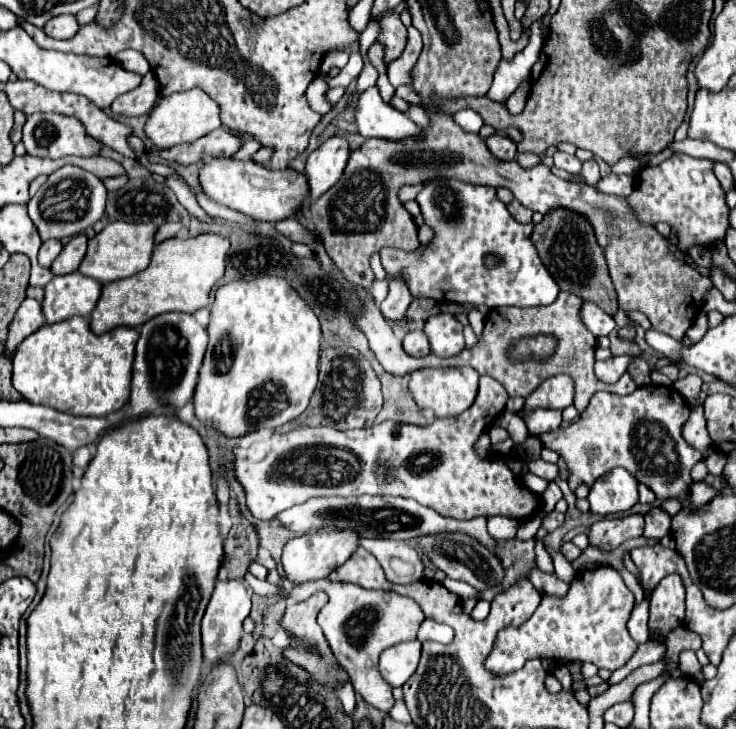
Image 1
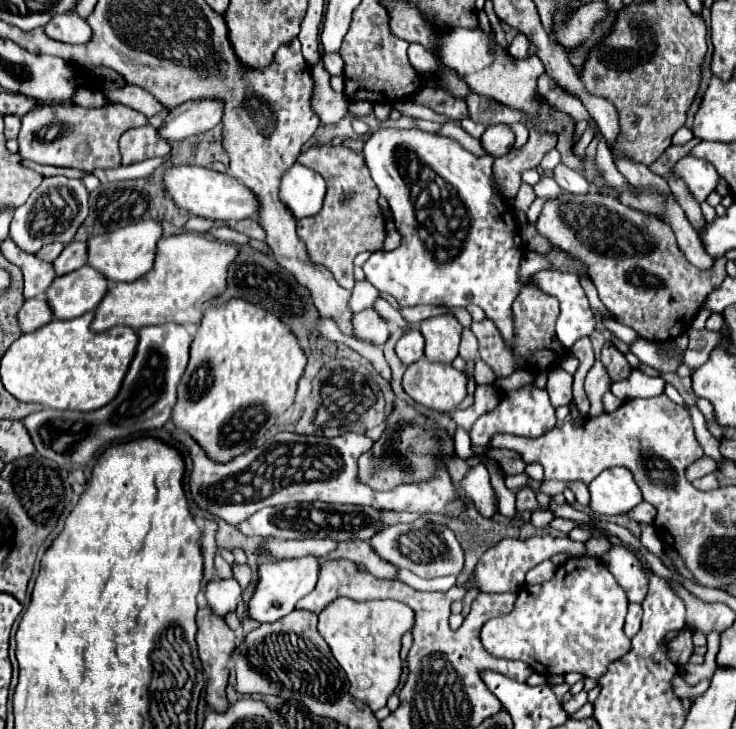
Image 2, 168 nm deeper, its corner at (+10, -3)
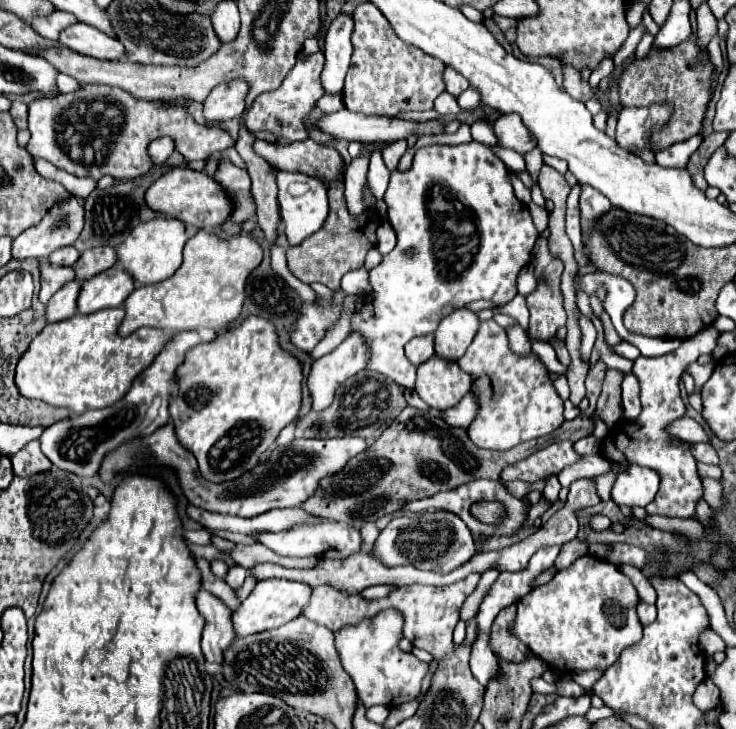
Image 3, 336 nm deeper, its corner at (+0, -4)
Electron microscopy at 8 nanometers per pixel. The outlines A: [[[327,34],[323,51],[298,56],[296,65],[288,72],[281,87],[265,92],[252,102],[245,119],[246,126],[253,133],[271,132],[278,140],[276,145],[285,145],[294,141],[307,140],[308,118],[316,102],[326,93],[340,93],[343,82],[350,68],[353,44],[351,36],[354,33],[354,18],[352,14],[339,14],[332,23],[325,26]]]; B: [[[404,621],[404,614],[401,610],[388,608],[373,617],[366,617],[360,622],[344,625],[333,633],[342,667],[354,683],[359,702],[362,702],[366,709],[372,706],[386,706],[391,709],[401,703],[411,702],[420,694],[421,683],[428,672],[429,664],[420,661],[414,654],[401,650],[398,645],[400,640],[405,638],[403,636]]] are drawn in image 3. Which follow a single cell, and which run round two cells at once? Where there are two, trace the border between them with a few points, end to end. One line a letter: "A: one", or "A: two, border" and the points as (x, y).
A: two, border (323, 51), (324, 63), (320, 78), (321, 85), (327, 92)
B: one

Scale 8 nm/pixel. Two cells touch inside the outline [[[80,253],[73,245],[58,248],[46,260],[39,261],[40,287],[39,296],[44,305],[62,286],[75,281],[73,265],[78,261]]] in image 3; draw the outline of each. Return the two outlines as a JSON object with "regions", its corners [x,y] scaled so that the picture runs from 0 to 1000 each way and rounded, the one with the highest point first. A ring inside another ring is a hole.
{"regions":[[[[99,336],[87,337],[86,340],[79,340],[75,346],[68,348],[68,353],[63,358],[68,359],[73,365],[92,365],[99,366],[99,364],[106,358],[109,347],[103,339]]],[[[63,357],[53,358],[54,394],[53,406],[60,418],[68,413],[69,406],[84,392],[102,385],[99,366],[73,365]]]]}

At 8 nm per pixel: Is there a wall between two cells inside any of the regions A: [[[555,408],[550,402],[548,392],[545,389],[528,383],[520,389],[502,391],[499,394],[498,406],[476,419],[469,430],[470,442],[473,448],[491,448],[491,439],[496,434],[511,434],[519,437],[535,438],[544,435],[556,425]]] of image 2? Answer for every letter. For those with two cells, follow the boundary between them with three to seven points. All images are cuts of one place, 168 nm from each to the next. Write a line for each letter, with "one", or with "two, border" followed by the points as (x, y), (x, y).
A: one

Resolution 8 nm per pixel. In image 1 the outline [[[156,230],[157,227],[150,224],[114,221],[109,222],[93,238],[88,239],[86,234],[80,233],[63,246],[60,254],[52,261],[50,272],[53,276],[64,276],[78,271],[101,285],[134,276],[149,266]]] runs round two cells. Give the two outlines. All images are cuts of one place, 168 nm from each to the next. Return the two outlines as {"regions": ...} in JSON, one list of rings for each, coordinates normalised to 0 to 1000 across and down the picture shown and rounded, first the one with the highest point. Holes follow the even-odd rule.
{"regions":[[[[148,305],[137,318],[120,328],[117,350],[105,372],[111,379],[132,384],[137,391],[182,379],[202,365],[212,316],[213,311],[204,307]]],[[[109,320],[99,324],[95,331],[86,337],[84,344],[68,364],[68,373],[72,379],[87,379],[105,372],[106,365],[118,346],[120,326],[117,321]]]]}

